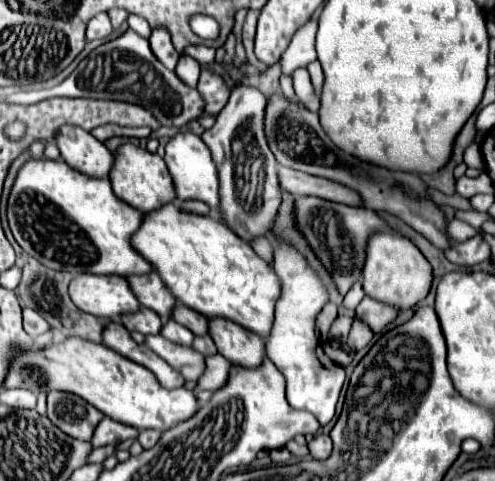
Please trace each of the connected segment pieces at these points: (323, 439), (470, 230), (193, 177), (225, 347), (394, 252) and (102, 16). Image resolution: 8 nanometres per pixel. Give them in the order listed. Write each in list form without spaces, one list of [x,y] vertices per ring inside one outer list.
[[[324,433],[320,435],[314,435],[314,439],[308,443],[308,449],[310,449],[310,455],[314,459],[326,459],[332,451],[332,439]]]
[[[452,219],[448,223],[448,237],[452,237],[452,243],[460,243],[460,241],[468,241],[476,235],[478,231],[474,227],[470,227],[468,223],[460,221],[460,219]]]
[[[178,133],[174,135],[168,145],[166,145],[166,155],[164,161],[168,165],[168,171],[174,181],[176,189],[176,201],[186,201],[186,199],[198,199],[210,205],[210,209],[218,211],[218,173],[210,155],[210,149],[206,143],[194,135],[194,133]]]
[[[210,317],[208,335],[216,343],[218,353],[224,355],[230,363],[242,367],[258,367],[262,363],[264,339],[244,329],[242,325],[224,321],[224,317]]]
[[[376,233],[372,235],[366,249],[362,285],[368,297],[376,301],[384,301],[386,305],[392,305],[398,311],[406,311],[416,303],[420,303],[430,293],[432,267],[412,241],[406,241],[392,233]]]
[[[98,13],[96,17],[92,17],[88,21],[88,27],[86,27],[86,39],[92,41],[92,39],[104,39],[108,37],[112,31],[112,25],[110,25],[110,19],[106,13]]]

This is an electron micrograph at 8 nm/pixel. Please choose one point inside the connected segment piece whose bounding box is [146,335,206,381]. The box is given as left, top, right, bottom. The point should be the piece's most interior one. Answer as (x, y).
(187, 361)

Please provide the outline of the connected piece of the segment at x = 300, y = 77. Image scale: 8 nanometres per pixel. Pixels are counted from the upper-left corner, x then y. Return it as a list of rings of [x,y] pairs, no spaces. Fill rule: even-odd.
[[[296,69],[296,71],[292,73],[292,79],[294,79],[294,89],[296,89],[298,101],[300,101],[302,105],[306,105],[308,109],[318,111],[318,97],[316,97],[316,91],[314,91],[314,87],[312,87],[308,69]]]

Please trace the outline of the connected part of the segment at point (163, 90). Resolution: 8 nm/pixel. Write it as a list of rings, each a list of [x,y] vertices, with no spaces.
[[[132,29],[96,47],[60,85],[46,91],[20,91],[16,95],[10,95],[6,101],[30,105],[48,97],[88,97],[144,105],[144,109],[152,109],[152,115],[160,121],[162,127],[184,127],[190,121],[198,119],[204,111],[200,93],[196,93],[196,89],[188,89],[188,85],[182,85],[174,71],[164,69],[164,65],[156,61],[148,39],[140,37]]]

